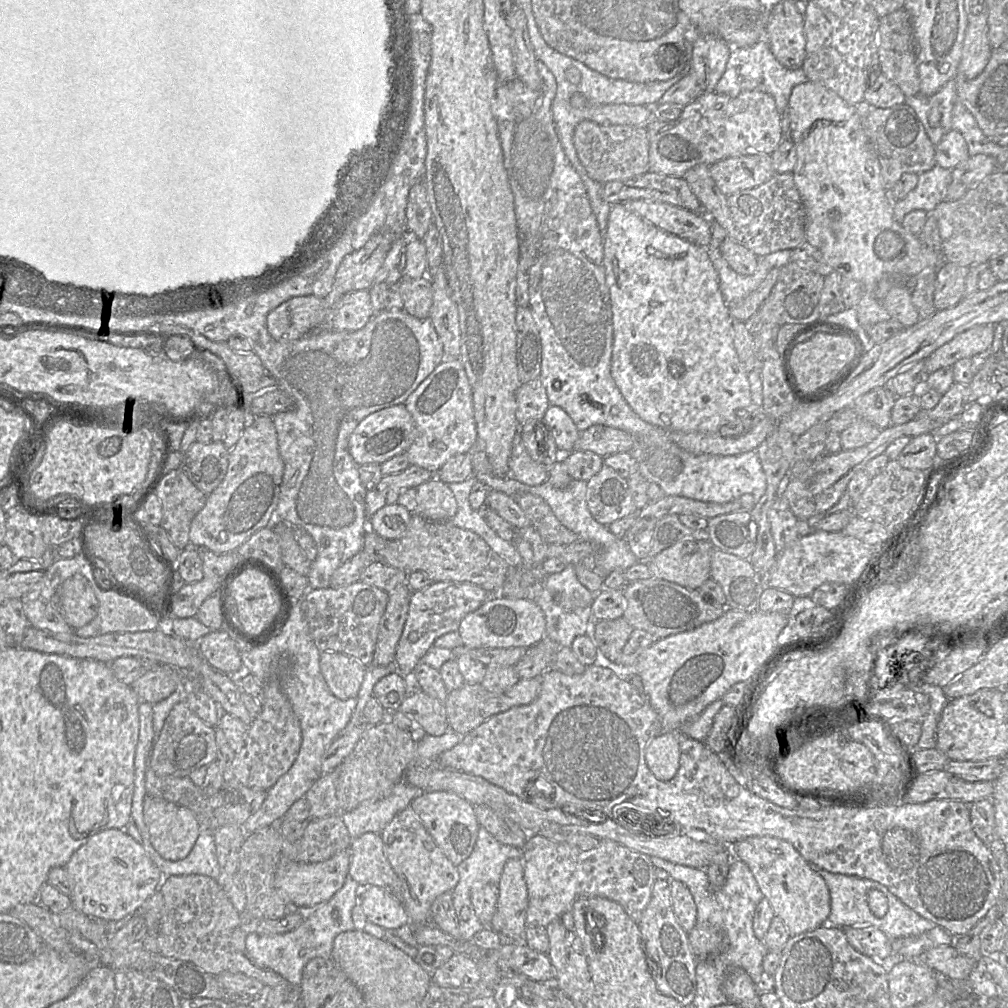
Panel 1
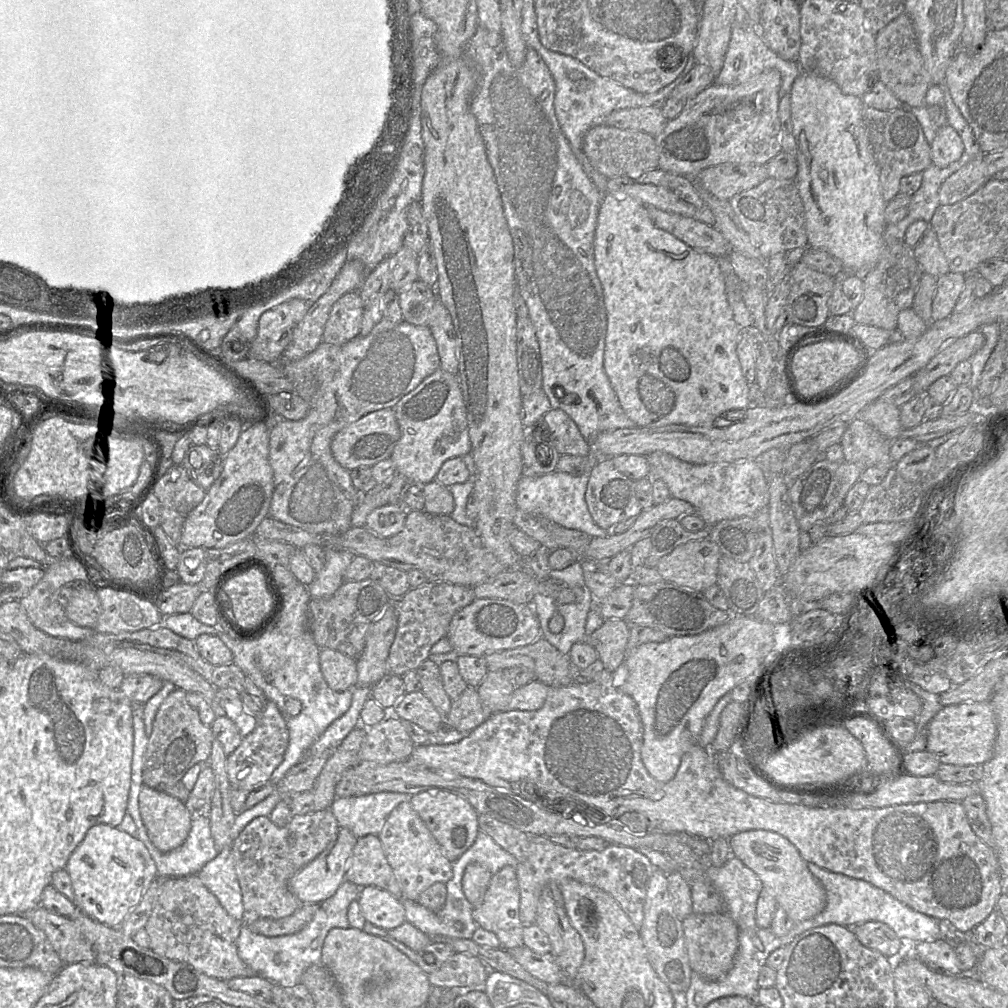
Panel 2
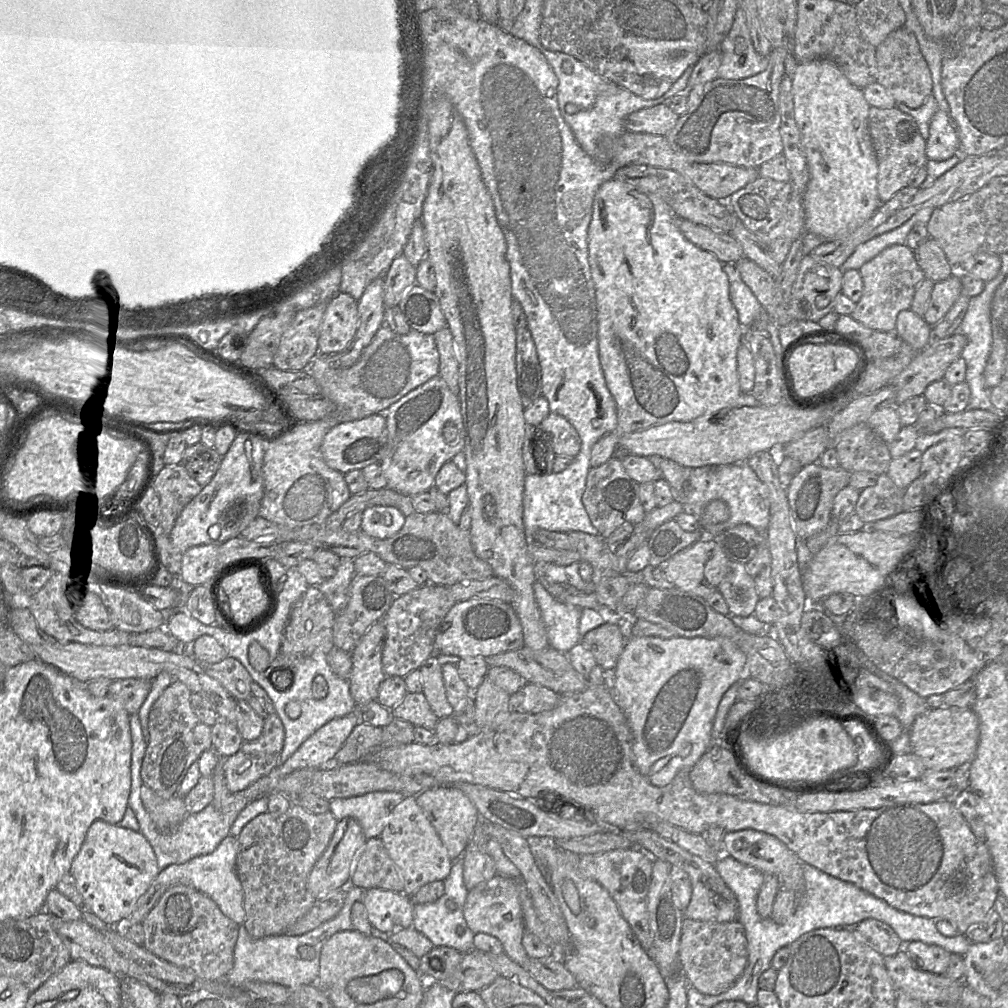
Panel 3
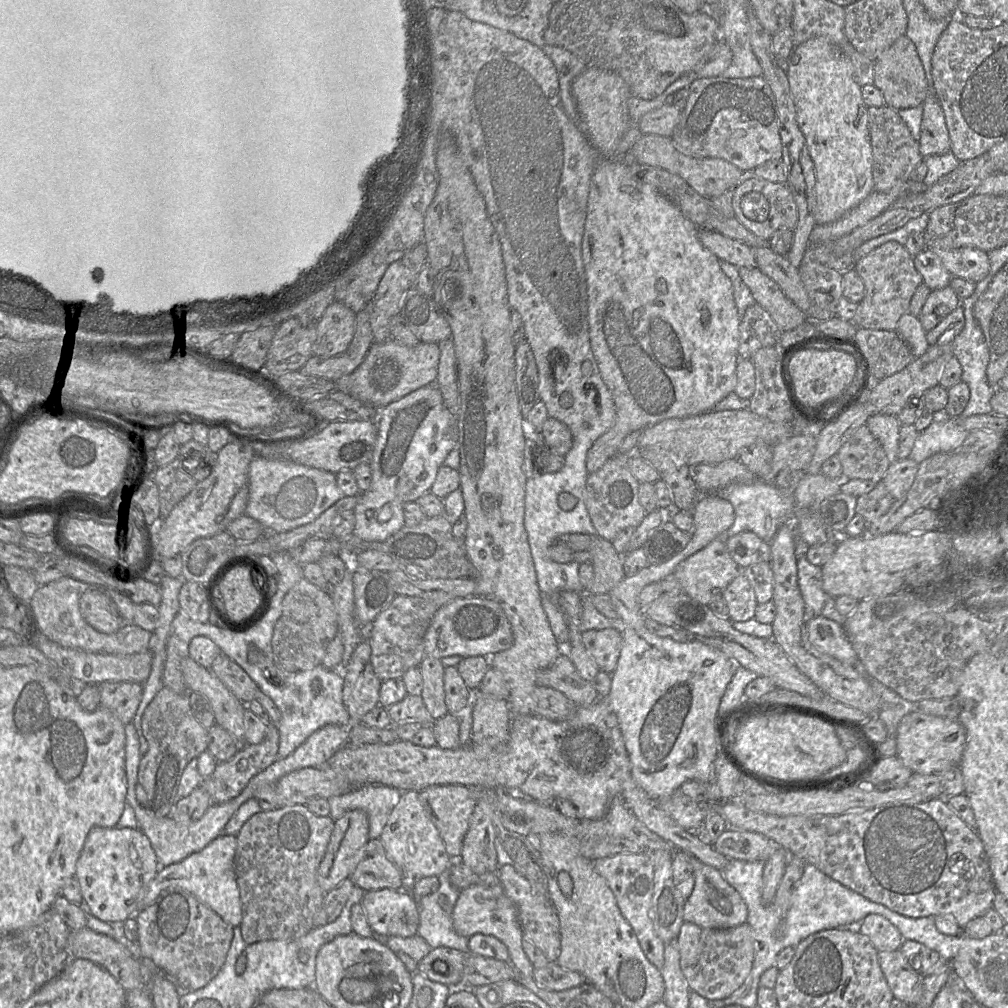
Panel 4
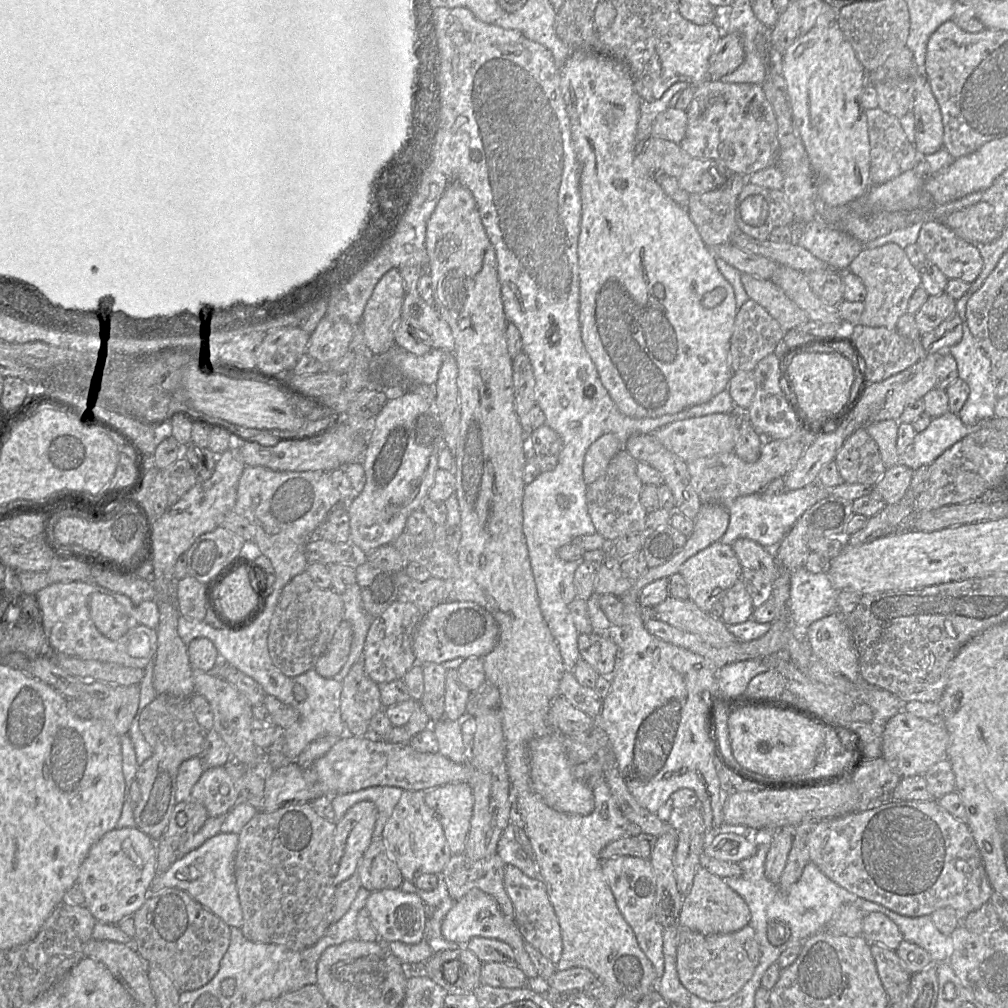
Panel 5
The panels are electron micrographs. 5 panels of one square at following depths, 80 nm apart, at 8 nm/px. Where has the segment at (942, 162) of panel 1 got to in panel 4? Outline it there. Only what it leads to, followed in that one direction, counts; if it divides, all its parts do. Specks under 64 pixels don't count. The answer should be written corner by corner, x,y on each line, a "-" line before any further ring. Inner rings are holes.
934,93
923,101
919,151
925,158
951,151
951,143
943,109

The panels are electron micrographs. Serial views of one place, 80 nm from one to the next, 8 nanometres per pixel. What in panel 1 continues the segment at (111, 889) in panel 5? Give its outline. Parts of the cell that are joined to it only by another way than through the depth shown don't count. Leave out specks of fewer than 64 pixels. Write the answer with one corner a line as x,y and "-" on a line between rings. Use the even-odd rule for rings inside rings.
107,829
91,836
79,847
64,866
70,879
72,907
83,914
104,921
122,921
134,914
137,909
158,890
161,871
149,855
125,830

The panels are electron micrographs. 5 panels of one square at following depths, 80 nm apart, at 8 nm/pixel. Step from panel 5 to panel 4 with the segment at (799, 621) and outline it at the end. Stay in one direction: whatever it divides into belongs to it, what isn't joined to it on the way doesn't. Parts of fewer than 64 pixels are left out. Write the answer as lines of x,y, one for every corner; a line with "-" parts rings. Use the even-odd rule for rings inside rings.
806,555
797,556
797,578
801,596
805,603
804,623
809,619
822,615
827,619
838,622
843,625
846,616
841,615
835,607
835,597
828,595
822,588
822,570
821,567
811,564

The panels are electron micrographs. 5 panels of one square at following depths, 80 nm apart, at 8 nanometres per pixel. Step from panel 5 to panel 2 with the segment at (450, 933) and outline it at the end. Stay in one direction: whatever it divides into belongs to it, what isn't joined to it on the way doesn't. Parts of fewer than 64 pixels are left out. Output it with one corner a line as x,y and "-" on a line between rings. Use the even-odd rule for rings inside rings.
507,865
492,875
484,899
480,905
473,908
472,917
480,928
493,932
498,937
500,948
508,950
524,945
524,925
520,920
520,893
516,868

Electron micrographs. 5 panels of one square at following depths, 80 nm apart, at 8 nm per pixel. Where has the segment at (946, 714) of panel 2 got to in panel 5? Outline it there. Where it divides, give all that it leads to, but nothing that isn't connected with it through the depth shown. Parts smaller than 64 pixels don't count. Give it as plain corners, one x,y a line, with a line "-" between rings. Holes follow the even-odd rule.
906,711
894,715
882,734
882,758
900,777
924,775
935,763
947,759
949,735
944,725
937,725

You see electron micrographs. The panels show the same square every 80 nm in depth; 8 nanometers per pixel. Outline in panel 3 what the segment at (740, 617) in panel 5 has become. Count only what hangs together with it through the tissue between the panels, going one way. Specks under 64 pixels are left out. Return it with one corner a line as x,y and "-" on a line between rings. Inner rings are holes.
728,562
728,571
718,586
731,615
748,617
754,613
759,601
755,583
745,564

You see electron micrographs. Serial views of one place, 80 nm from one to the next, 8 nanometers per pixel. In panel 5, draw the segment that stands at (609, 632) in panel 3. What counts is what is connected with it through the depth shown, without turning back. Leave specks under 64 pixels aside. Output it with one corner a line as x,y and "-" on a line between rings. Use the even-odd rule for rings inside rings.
598,633
579,634
580,658
587,662
599,676
610,677
616,669
618,645
612,637

